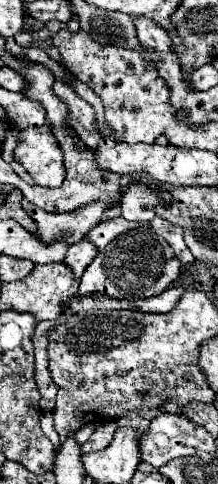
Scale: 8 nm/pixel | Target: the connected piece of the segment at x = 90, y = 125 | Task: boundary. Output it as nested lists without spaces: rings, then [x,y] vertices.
[[[61,80],[55,82],[53,92],[69,106],[69,120],[75,128],[75,132],[81,136],[81,140],[91,146],[97,148],[97,142],[101,142],[101,132],[97,130],[97,120],[95,120],[95,112],[93,106],[89,106],[85,100],[81,100],[67,84],[63,84]]]

